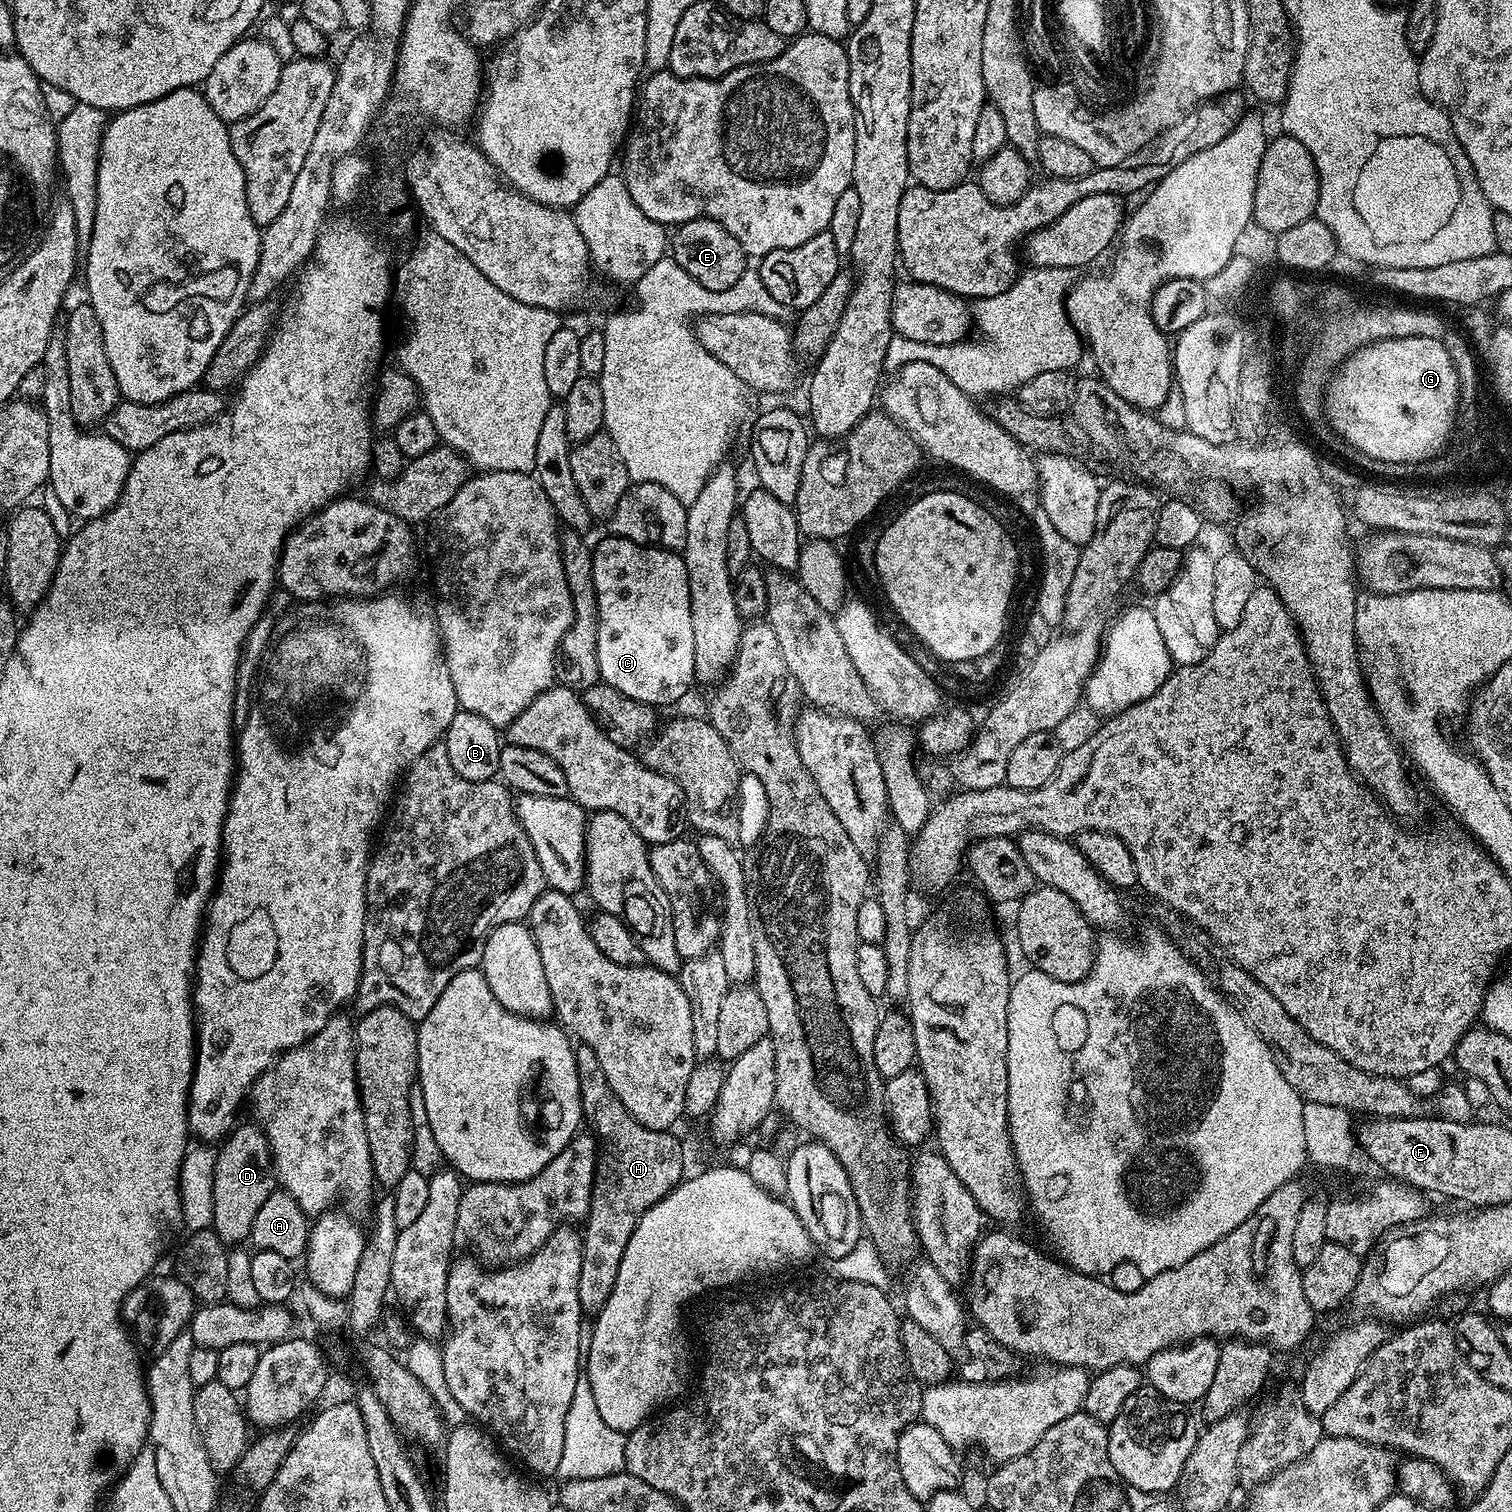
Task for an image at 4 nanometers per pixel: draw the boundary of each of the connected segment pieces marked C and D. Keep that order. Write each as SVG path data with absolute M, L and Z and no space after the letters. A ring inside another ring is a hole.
M615 534L592 548L594 590L598 598L598 670L601 681L643 704L661 706L680 700L696 680L694 625L690 623L690 586L680 552L630 542Z
M237 1123L216 1148L214 1162L214 1214L211 1231L217 1232L225 1245L236 1246L252 1235L254 1218L270 1194L277 1191L276 1170L272 1166L272 1147L259 1123Z

